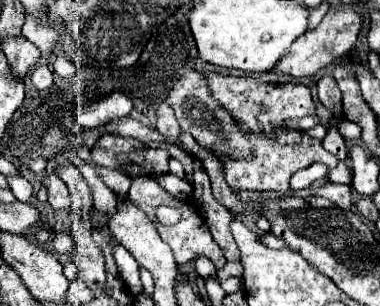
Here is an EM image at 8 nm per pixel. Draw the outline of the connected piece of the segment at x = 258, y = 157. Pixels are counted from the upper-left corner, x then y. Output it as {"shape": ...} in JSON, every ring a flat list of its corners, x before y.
{"shape":[[190,69,184,73,168,93,168,103,172,105,176,119,184,131,188,131,200,145,212,147,218,155,222,153,226,167,226,183,232,189,250,189,250,191,288,191,290,177,306,169,308,165,322,161,328,167,336,167,338,159,322,147,322,141,310,137,304,131,280,131,280,139,252,139,252,135,240,135,240,129,232,131,232,119,218,109,212,95,208,95,208,87,204,77]]}

